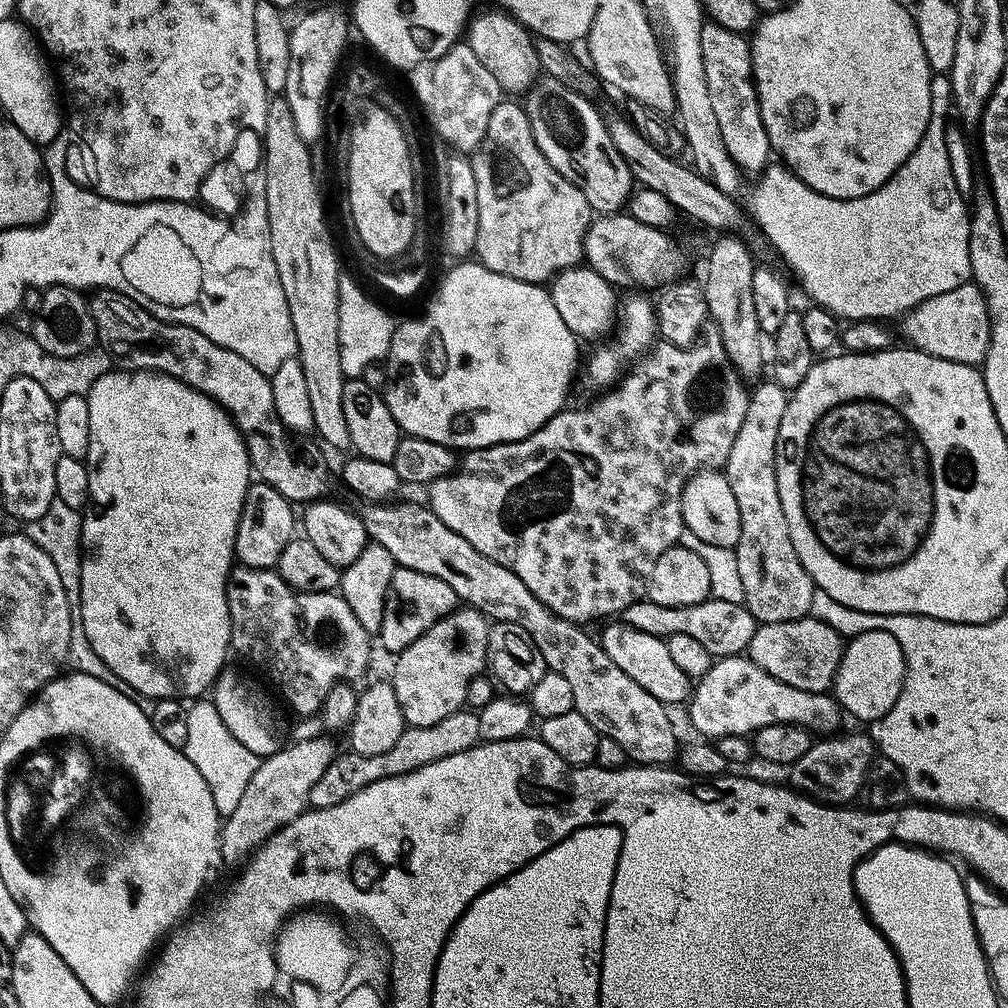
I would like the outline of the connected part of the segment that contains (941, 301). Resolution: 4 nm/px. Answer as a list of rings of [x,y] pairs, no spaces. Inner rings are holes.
[[[974,282],[950,290],[950,294],[938,294],[922,306],[903,317],[904,336],[915,351],[925,352],[934,358],[959,364],[983,365],[990,350],[992,319],[982,290]]]

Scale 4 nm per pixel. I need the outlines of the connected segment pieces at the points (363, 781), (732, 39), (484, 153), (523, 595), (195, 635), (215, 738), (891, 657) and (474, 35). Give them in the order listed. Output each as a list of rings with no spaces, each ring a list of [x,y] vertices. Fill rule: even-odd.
[[[472,710],[456,712],[450,718],[446,718],[446,722],[438,722],[438,726],[405,727],[402,738],[398,738],[398,746],[394,746],[394,750],[386,754],[378,754],[374,758],[359,756],[353,751],[349,751],[348,756],[337,755],[332,765],[326,770],[326,774],[322,774],[318,786],[310,790],[309,805],[313,809],[321,808],[322,810],[342,806],[346,798],[354,798],[354,794],[366,790],[366,786],[374,786],[374,782],[414,774],[434,762],[442,762],[446,758],[454,758],[454,754],[469,752],[471,748],[477,747],[481,740],[480,717]]]
[[[711,22],[705,23],[702,30],[702,58],[706,66],[706,87],[710,90],[710,102],[714,106],[714,115],[718,118],[718,126],[722,129],[722,140],[726,142],[726,150],[730,150],[730,158],[740,167],[741,173],[763,173],[773,159],[772,143],[766,134],[766,122],[762,122],[760,99],[756,93],[756,75],[752,65],[752,45],[739,32],[731,32]]]
[[[502,102],[496,107],[486,130],[486,138],[471,157],[474,178],[478,178],[480,229],[475,255],[479,263],[494,274],[509,276],[527,284],[540,284],[553,274],[577,267],[584,260],[584,235],[594,223],[594,209],[579,183],[567,180],[563,172],[550,166],[532,137],[527,111],[516,104],[519,103]]]
[[[416,504],[388,507],[392,506],[373,507],[366,527],[375,543],[386,546],[386,550],[394,554],[399,567],[409,568],[418,574],[430,574],[430,578],[446,582],[446,586],[453,588],[467,607],[483,612],[489,621],[522,626],[522,630],[532,636],[549,669],[562,674],[566,682],[570,682],[575,712],[582,714],[582,718],[586,718],[601,737],[618,742],[618,746],[625,748],[637,765],[668,766],[672,759],[677,759],[676,732],[672,729],[672,716],[668,713],[671,711],[658,702],[658,698],[642,690],[634,678],[625,674],[613,662],[611,655],[607,651],[604,653],[579,628],[579,623],[563,620],[542,606],[542,602],[526,590],[526,582],[522,582],[518,574],[478,554],[466,538],[442,523],[431,507],[419,508]]]
[[[113,370],[99,380],[88,392],[90,406],[90,450],[88,473],[90,474],[90,511],[83,517],[83,560],[81,594],[78,601],[78,624],[82,634],[89,639],[94,653],[106,662],[117,675],[121,685],[127,686],[137,697],[148,697],[157,702],[179,700],[196,702],[213,691],[217,680],[225,671],[232,647],[232,623],[228,605],[228,582],[236,560],[236,539],[246,494],[254,483],[248,446],[231,415],[216,401],[201,392],[187,388],[168,376],[155,372],[125,372]]]
[[[196,702],[188,708],[186,746],[182,750],[190,762],[198,768],[198,774],[206,778],[206,786],[210,786],[210,794],[214,794],[214,806],[218,806],[221,817],[227,818],[238,810],[238,805],[246,794],[246,786],[254,774],[258,774],[262,763],[235,734],[222,722],[222,714],[218,714],[215,703]]]
[[[886,632],[866,633],[847,643],[832,692],[843,711],[862,722],[876,724],[897,704],[904,690],[906,672],[901,644],[893,636]]]
[[[500,10],[488,12],[476,17],[469,23],[466,32],[466,43],[478,57],[478,62],[497,79],[501,91],[509,97],[520,98],[532,89],[532,80],[537,66],[540,66],[535,39],[528,29],[515,17]]]

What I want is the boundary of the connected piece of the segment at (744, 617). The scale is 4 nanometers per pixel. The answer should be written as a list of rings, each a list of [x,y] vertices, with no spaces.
[[[715,598],[690,608],[668,608],[651,602],[641,602],[628,608],[622,618],[629,627],[660,639],[674,636],[695,638],[706,646],[706,650],[714,658],[727,658],[745,653],[758,627],[758,622],[749,614],[745,605],[728,603]]]

